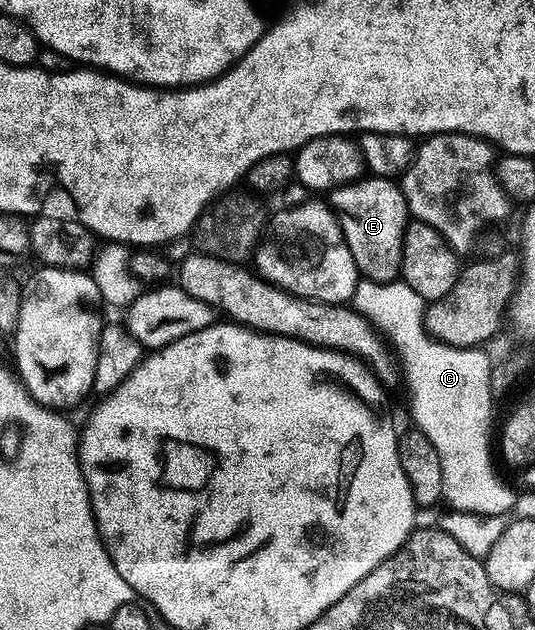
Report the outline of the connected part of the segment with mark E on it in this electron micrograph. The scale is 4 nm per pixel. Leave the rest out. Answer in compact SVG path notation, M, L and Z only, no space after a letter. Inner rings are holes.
M362 176L356 182L346 182L345 185L328 191L327 205L337 215L337 223L341 225L347 248L351 248L358 275L371 282L394 281L401 273L401 244L406 225L411 218L400 185L391 178Z

